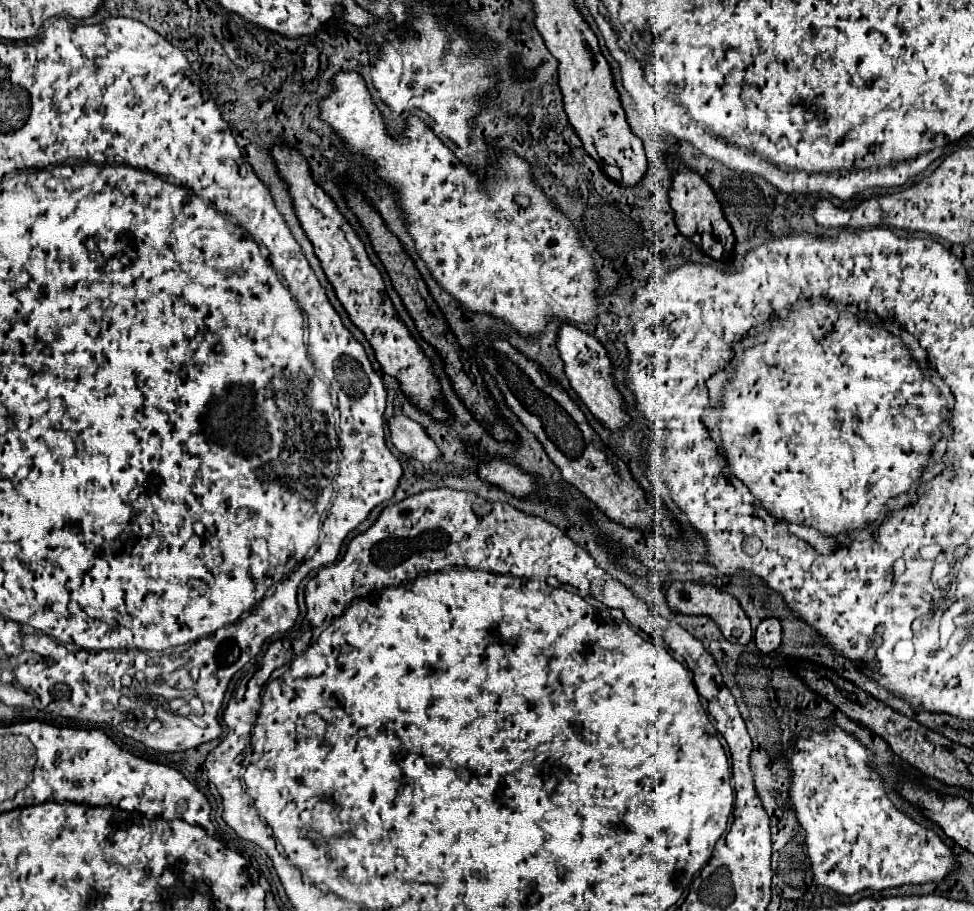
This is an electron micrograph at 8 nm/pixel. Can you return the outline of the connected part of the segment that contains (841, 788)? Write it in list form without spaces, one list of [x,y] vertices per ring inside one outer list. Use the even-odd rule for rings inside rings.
[[[834,726],[828,734],[818,734],[818,732],[802,732],[796,736],[796,742],[794,742],[794,748],[790,750],[790,764],[792,764],[792,792],[790,792],[790,800],[792,800],[792,806],[796,810],[796,816],[798,816],[798,822],[802,824],[802,828],[806,830],[806,844],[808,844],[808,856],[812,860],[812,872],[814,872],[814,882],[816,884],[822,884],[822,886],[828,886],[840,894],[854,894],[854,892],[860,892],[860,890],[866,890],[866,888],[872,888],[872,890],[886,890],[886,888],[894,888],[894,886],[902,886],[902,884],[924,884],[924,882],[938,882],[942,880],[948,870],[954,870],[958,868],[954,858],[952,858],[952,852],[950,848],[934,834],[934,830],[930,828],[924,828],[916,822],[912,822],[904,812],[896,810],[894,804],[888,800],[888,796],[884,794],[884,788],[882,788],[882,780],[878,776],[878,772],[874,772],[870,766],[868,766],[868,756],[870,752],[852,736],[852,734],[846,734],[842,728]]]

